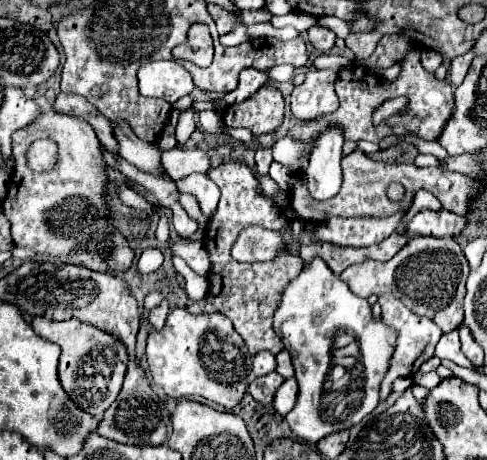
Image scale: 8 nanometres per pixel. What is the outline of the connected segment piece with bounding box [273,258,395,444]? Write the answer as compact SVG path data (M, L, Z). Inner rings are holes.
M319 258L287 286L273 318L275 332L289 350L299 382L295 408L285 416L293 436L301 442L317 444L323 436L361 422L379 402L379 384L389 368L395 332L381 320L371 318L367 300L355 296L345 282L335 276ZM335 332L353 332L359 344L357 358L335 358Z

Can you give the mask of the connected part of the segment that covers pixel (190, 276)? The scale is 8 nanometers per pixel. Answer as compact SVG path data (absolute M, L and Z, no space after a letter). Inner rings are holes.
M173 255L172 260L176 272L180 273L184 278L184 289L186 294L194 300L201 300L209 288L206 278L196 274L190 267L188 267L185 261L178 256Z

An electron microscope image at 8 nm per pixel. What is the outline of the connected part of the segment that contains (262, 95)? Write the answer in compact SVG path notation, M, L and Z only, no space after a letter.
M263 86L243 104L223 110L223 120L227 126L245 126L259 136L281 126L284 110L285 101L281 92L275 86Z

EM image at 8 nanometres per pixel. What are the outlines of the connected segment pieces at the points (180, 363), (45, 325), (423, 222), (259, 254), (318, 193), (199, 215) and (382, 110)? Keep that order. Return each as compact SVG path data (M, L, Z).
M175 308L163 326L163 330L153 330L147 338L147 364L153 374L153 384L157 384L171 398L189 398L201 396L225 408L233 408L243 400L243 394L249 384L251 372L251 354L247 352L243 338L235 332L233 324L221 314L199 314L193 316L187 308Z
M37 318L31 322L33 330L49 340L61 346L61 358L59 358L59 380L63 388L69 392L71 400L87 410L93 416L103 416L103 412L111 406L111 402L117 398L125 368L127 368L127 352L117 338L105 334L103 330L83 324L79 320L67 320L57 322L49 318Z
M423 210L407 224L409 234L435 236L435 238L453 238L461 234L465 228L467 228L467 218L457 216L449 210L439 210L439 212Z
M247 228L235 242L231 256L237 262L267 262L283 254L285 248L287 242L281 232L265 228Z
M327 126L313 140L313 152L305 176L309 180L309 194L315 200L333 198L341 186L341 148L343 148L343 128Z
M182 192L179 193L178 199L189 216L198 222L201 229L206 230L209 219L201 212L196 199L192 195Z
M401 96L401 98L389 98L385 100L375 112L373 112L373 124L379 126L381 122L385 122L387 118L391 116L399 116L399 112L407 112L407 98Z

